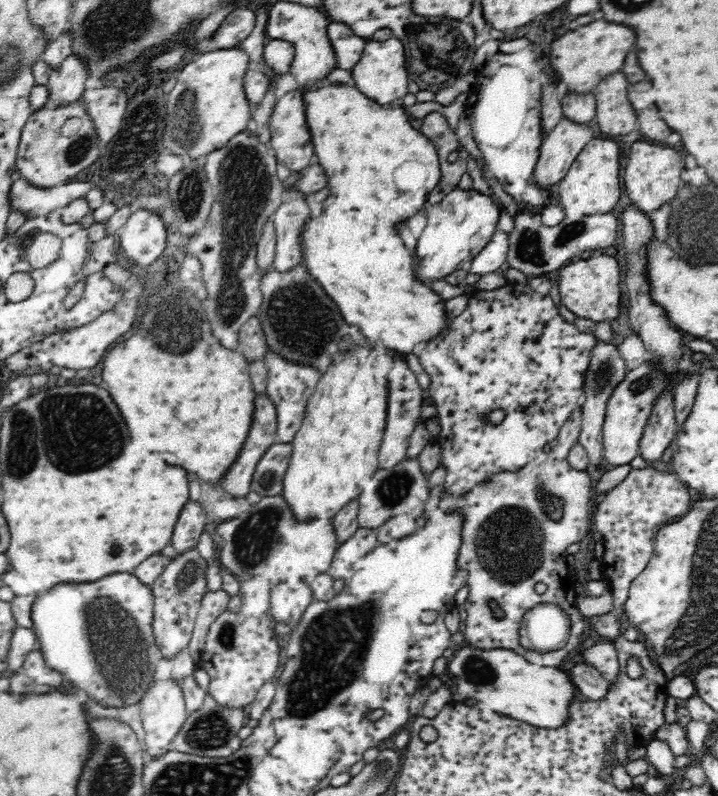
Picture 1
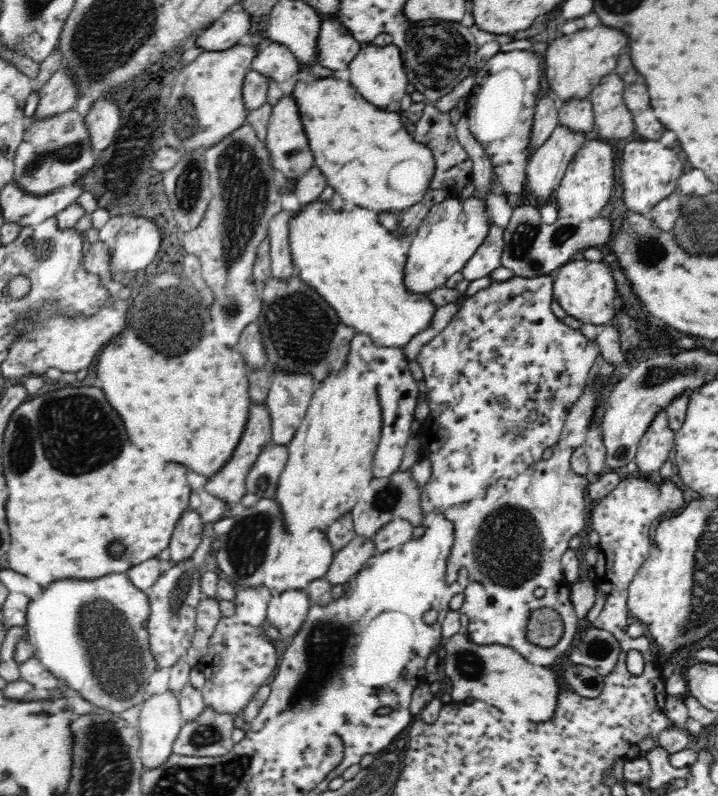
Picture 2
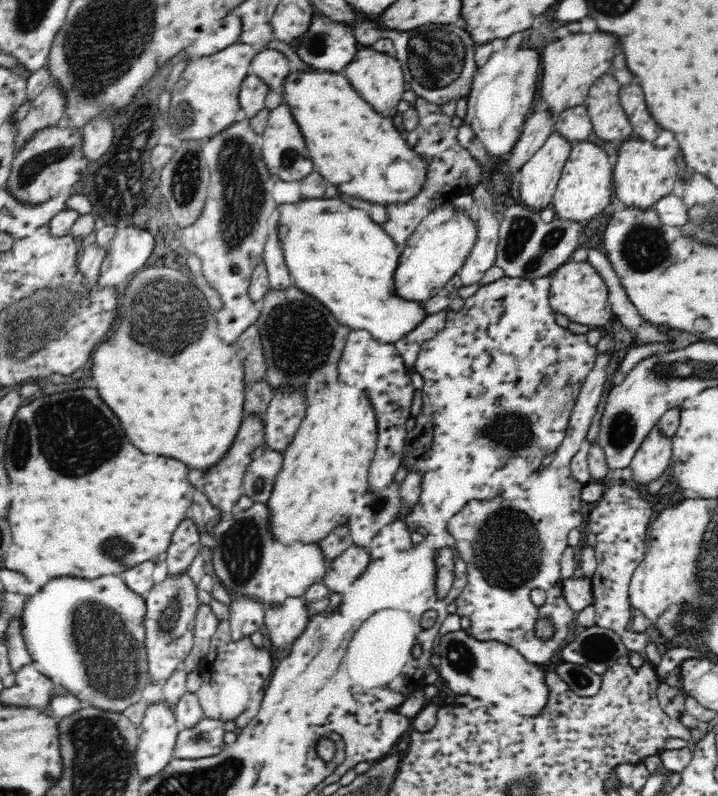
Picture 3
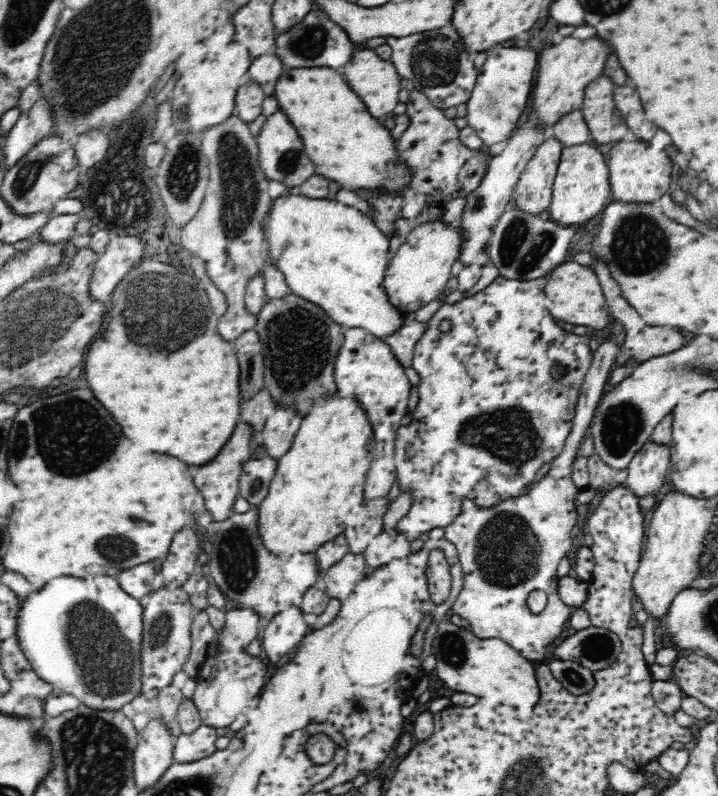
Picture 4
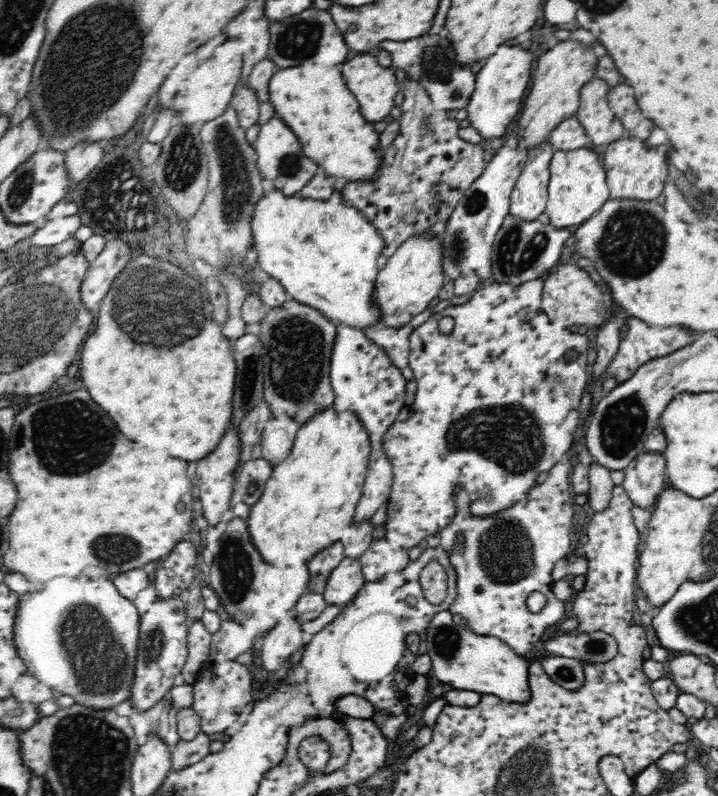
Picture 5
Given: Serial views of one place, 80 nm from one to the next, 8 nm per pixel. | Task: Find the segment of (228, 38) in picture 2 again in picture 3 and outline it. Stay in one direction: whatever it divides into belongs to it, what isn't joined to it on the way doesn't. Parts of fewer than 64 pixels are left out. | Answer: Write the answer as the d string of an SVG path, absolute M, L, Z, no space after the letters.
M228 14L226 18L222 18L222 26L214 26L214 30L200 34L198 40L186 48L186 58L196 60L202 56L214 55L218 50L222 51L232 44L239 43L241 29L239 16Z

